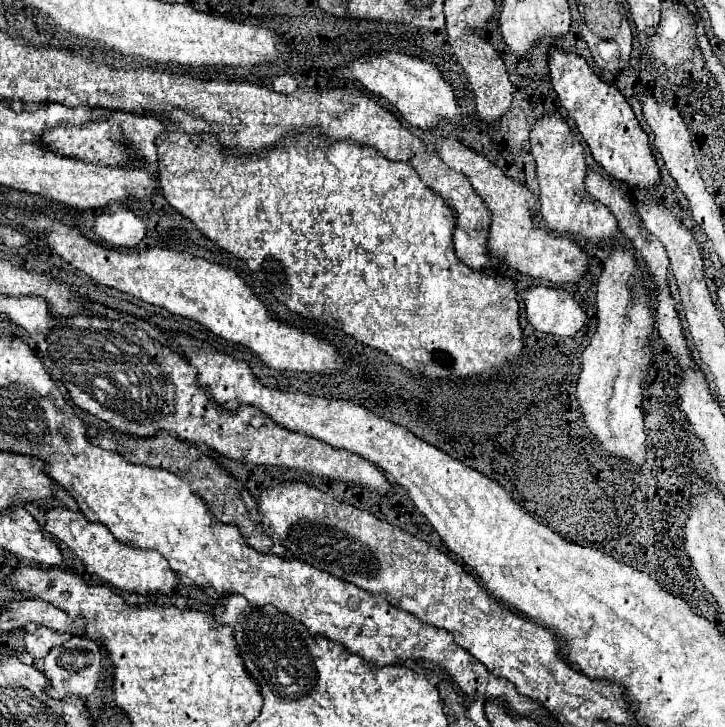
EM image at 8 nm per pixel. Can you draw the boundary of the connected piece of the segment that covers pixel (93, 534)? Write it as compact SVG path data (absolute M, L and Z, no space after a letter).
M52 508L46 512L46 530L62 540L66 546L74 550L74 554L84 562L86 572L98 576L102 582L116 590L124 592L136 592L136 594L150 594L150 592L160 592L160 594L172 594L178 576L176 572L166 564L166 560L152 550L136 550L128 544L122 544L114 540L114 536L104 528L102 524L86 520L82 514L74 514L68 508Z

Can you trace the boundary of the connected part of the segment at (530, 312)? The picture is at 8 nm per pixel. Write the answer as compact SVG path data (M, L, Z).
M534 286L522 294L526 318L538 330L556 336L574 336L586 324L586 312L560 288Z

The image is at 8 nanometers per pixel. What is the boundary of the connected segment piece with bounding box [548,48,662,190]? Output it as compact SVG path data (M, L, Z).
M552 48L550 60L550 78L558 94L560 104L566 108L568 116L574 120L582 138L586 140L594 160L618 182L626 182L632 188L654 190L662 184L658 162L650 150L648 136L638 124L630 104L618 92L616 86L602 82L586 64L584 58Z

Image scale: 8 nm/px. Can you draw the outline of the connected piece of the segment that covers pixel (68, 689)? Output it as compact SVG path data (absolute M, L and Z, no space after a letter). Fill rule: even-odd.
M72 636L66 644L52 648L44 658L44 674L50 680L50 696L80 696L86 698L98 688L102 668L102 650L100 646L84 636Z

